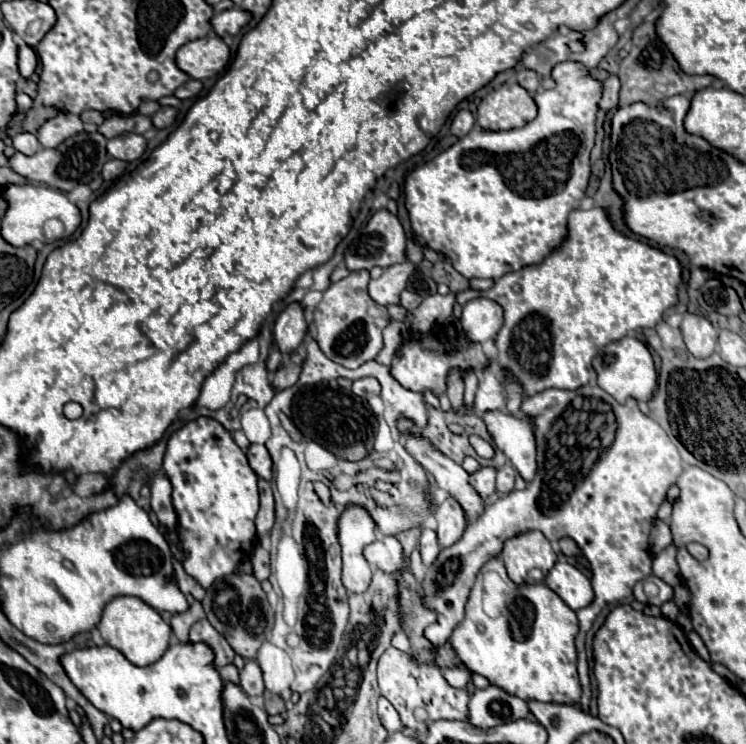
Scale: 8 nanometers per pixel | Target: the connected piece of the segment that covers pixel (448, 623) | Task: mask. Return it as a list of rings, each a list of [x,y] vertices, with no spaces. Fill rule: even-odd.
[[[584,385],[574,391],[546,389],[524,401],[522,411],[536,427],[536,477],[526,489],[512,491],[490,505],[466,527],[462,539],[442,549],[426,569],[420,589],[424,603],[436,609],[438,621],[426,627],[424,635],[434,645],[442,645],[452,635],[458,621],[464,619],[464,605],[480,567],[500,557],[504,541],[528,531],[544,533],[550,543],[570,537],[580,545],[594,575],[594,599],[588,607],[576,611],[580,629],[575,639],[582,686],[580,706],[590,713],[586,633],[608,603],[630,597],[634,585],[652,575],[652,557],[648,553],[650,529],[656,521],[658,507],[666,499],[668,487],[682,473],[682,461],[666,431],[652,417],[642,415],[634,399],[620,405],[600,387]]]

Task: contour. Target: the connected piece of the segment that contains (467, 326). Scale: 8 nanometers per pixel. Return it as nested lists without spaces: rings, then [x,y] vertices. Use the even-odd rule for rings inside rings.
[[[476,297],[468,301],[460,317],[464,333],[476,343],[494,339],[502,327],[502,321],[502,307],[486,297]]]

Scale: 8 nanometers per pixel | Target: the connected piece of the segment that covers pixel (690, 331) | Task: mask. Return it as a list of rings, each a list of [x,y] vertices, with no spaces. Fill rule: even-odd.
[[[686,313],[680,325],[680,331],[684,335],[684,343],[688,351],[694,357],[710,357],[714,353],[718,331],[712,327],[712,323],[706,317]]]

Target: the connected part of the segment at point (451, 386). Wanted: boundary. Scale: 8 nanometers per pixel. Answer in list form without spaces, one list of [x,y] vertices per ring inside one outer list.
[[[452,371],[448,377],[448,397],[454,411],[460,411],[462,407],[462,395],[464,395],[464,383],[460,379],[458,371]]]

